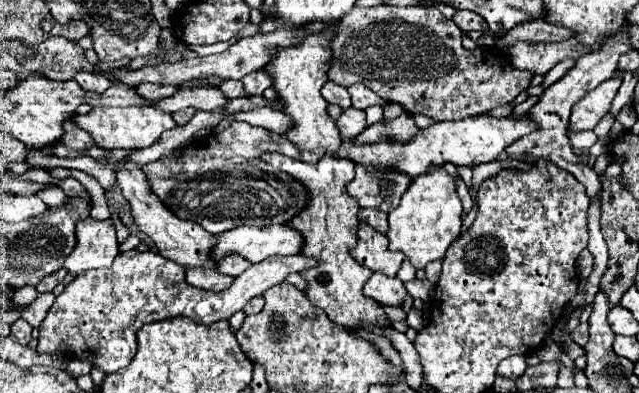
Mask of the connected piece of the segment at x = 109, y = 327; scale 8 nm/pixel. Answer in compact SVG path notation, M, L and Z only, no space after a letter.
M122 252L116 256L110 268L82 272L64 288L64 292L56 298L56 302L48 310L48 316L40 324L36 352L62 352L68 358L86 360L106 374L118 372L126 368L134 358L138 328L176 316L192 318L198 324L228 320L234 312L242 310L250 298L260 296L274 284L280 284L288 274L300 272L314 264L314 260L302 254L270 256L258 264L252 264L234 280L228 290L210 292L190 286L184 278L184 268L158 252Z

